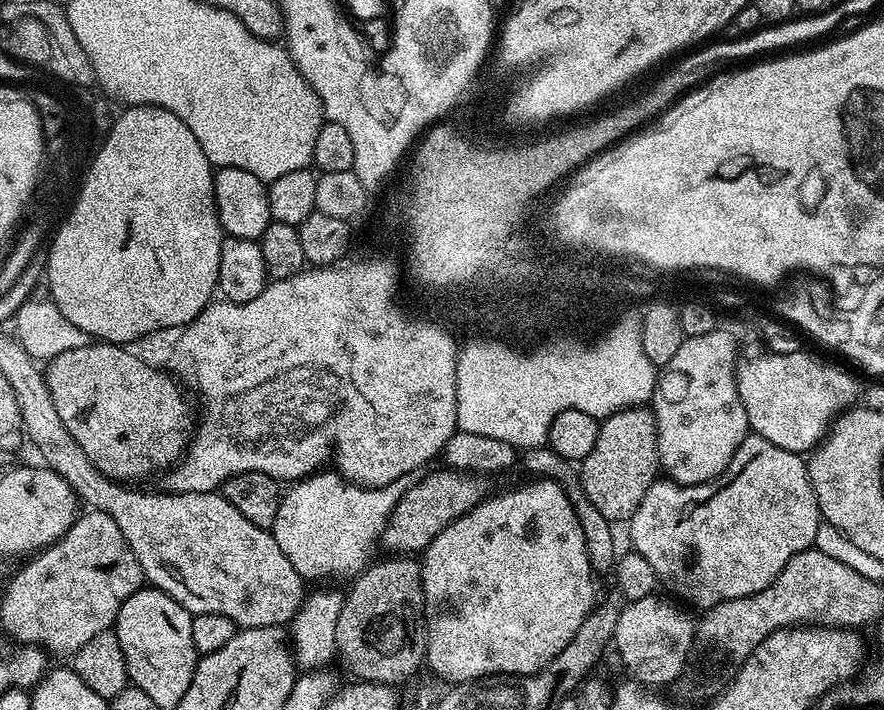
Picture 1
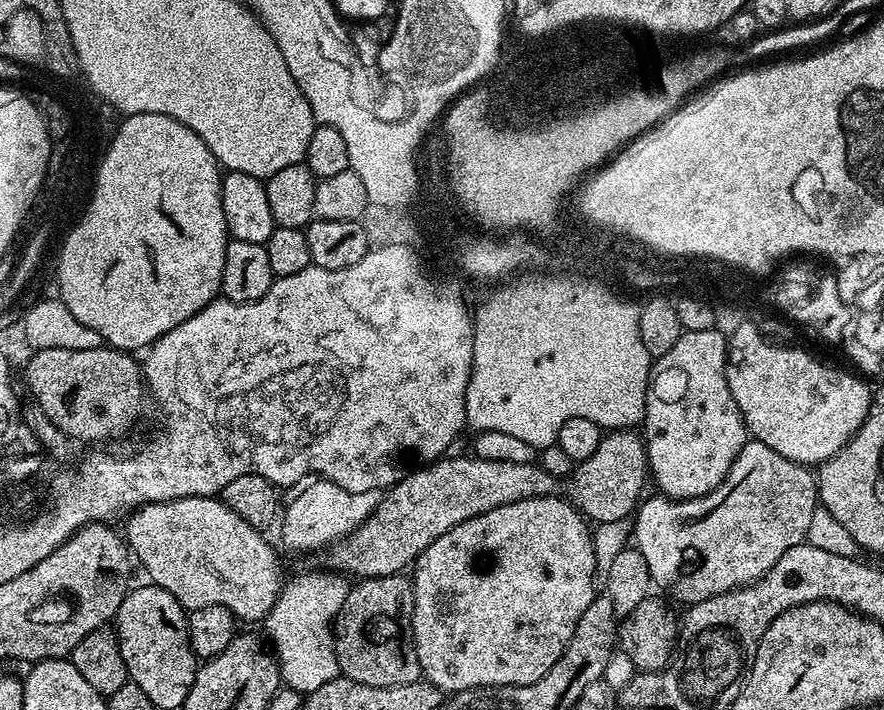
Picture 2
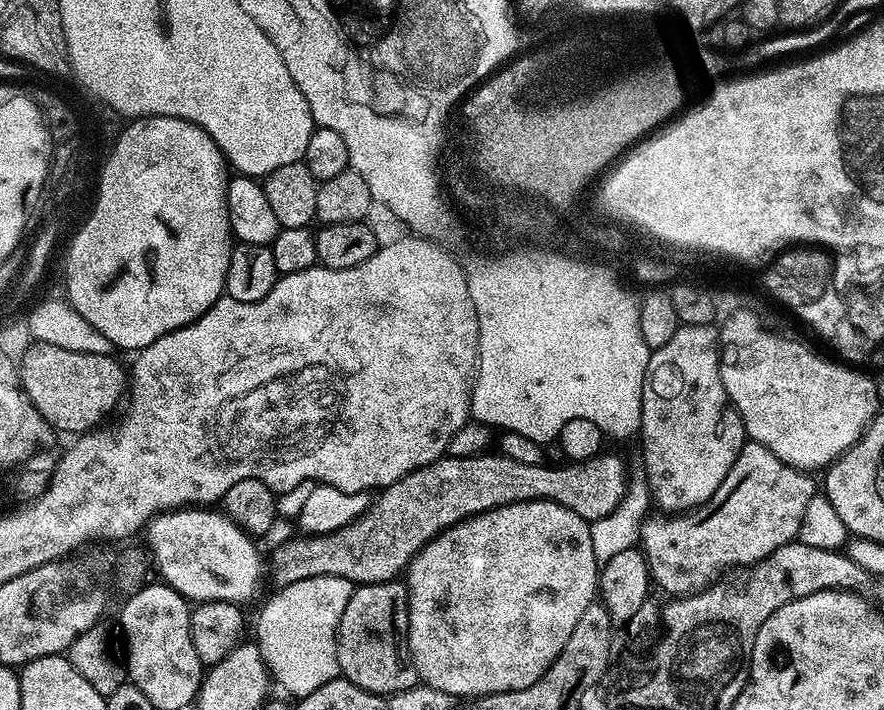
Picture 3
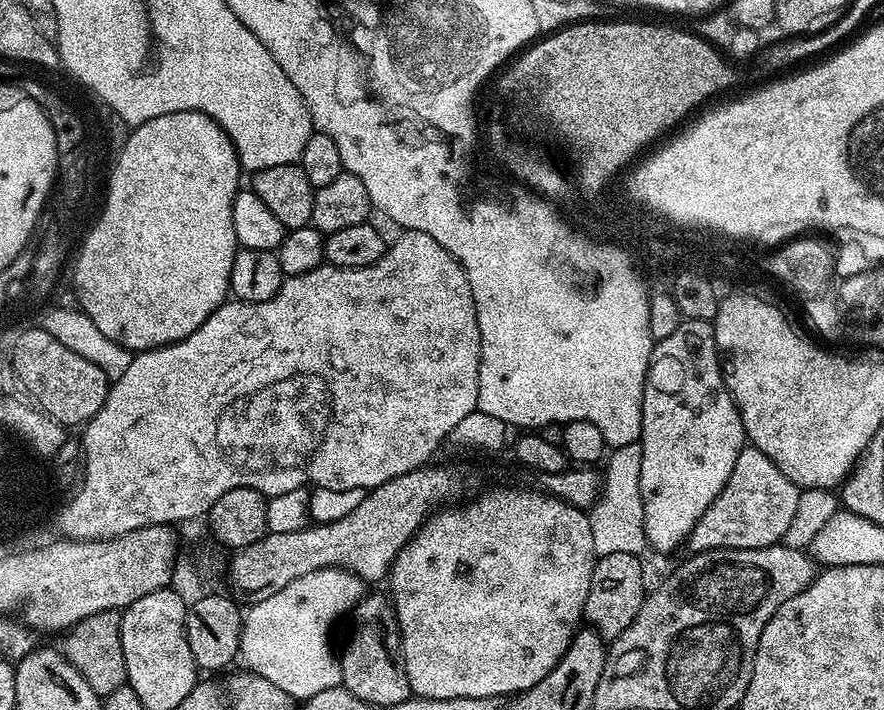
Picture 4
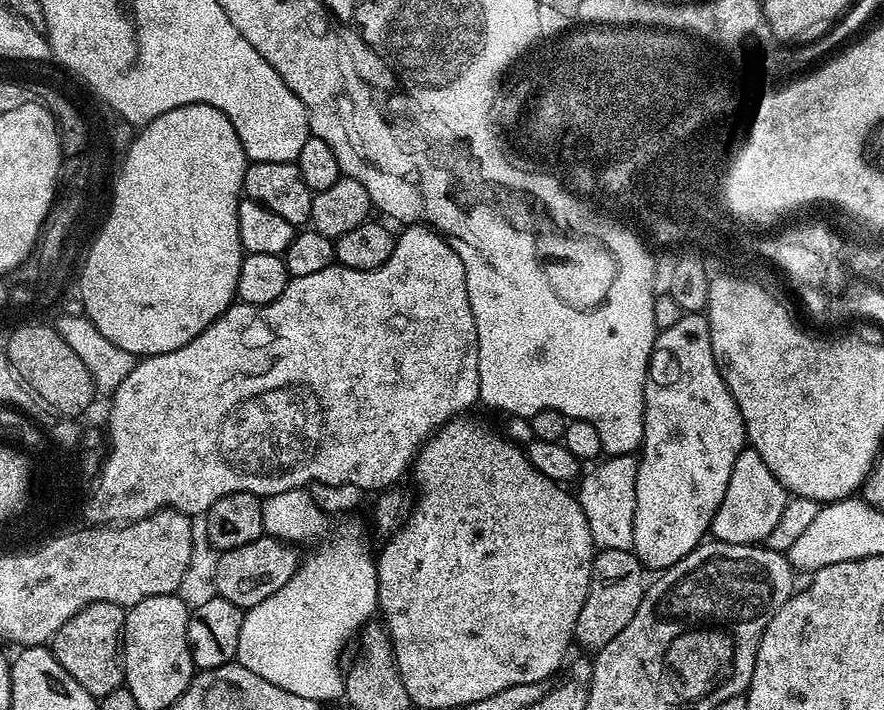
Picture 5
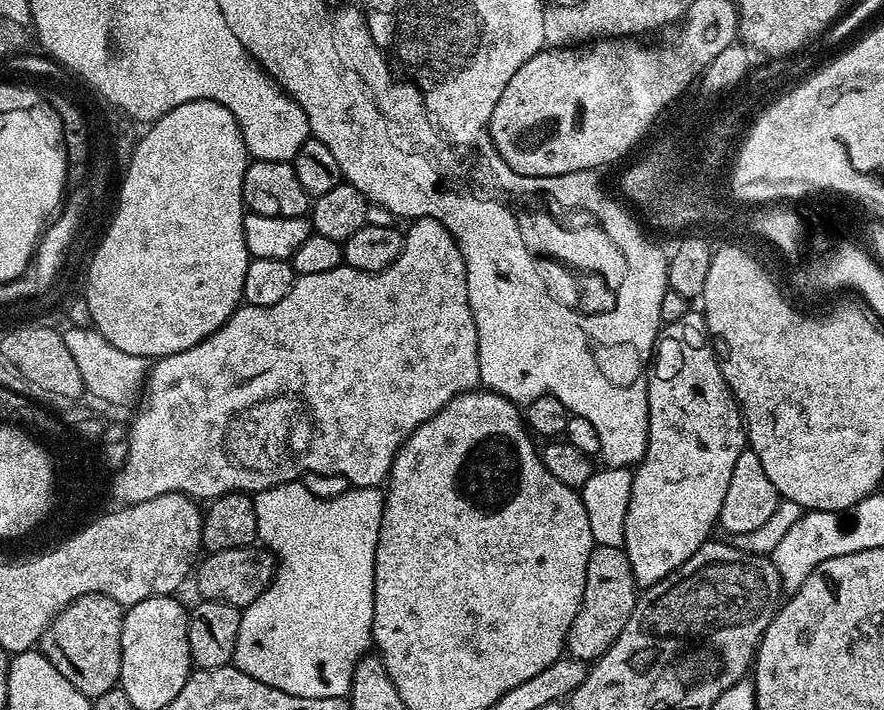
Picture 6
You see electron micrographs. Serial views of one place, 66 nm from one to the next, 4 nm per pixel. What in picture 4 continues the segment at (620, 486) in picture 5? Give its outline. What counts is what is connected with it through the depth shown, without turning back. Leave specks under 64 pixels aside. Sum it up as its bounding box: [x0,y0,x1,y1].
[588,441,647,557]

